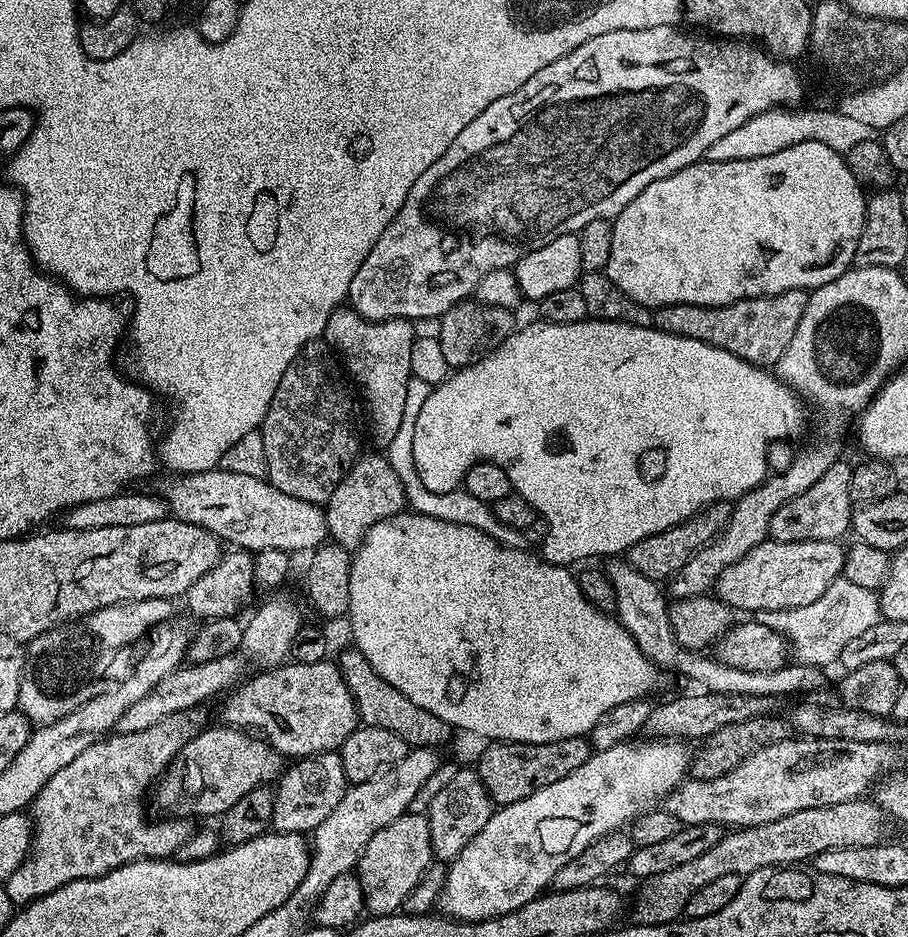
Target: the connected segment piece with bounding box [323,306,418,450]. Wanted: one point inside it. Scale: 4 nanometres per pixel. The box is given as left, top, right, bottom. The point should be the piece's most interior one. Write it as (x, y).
(376, 353)

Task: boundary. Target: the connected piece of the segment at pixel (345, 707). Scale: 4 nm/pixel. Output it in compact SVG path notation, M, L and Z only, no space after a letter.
M331 659L309 664L285 662L261 673L225 699L229 699L224 704L225 725L242 728L252 734L259 733L284 758L335 752L356 731L356 703L340 673L339 663Z

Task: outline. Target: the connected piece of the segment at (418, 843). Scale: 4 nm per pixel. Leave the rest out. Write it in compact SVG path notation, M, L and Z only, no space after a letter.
M407 811L404 813L404 815L396 818L390 826L386 826L385 828L380 830L378 832L378 834L376 834L374 836L374 838L372 838L370 840L370 842L368 842L366 844L366 850L364 851L363 856L360 857L360 862L358 865L358 875L360 877L360 881L362 882L362 890L364 891L365 909L367 909L367 911L369 913L371 913L372 916L394 916L394 915L397 915L397 913L399 913L401 911L401 909L403 909L400 907L402 907L403 904L407 902L408 895L410 895L411 892L414 891L415 888L419 886L420 879L422 879L423 876L427 874L428 867L430 867L431 864L434 864L434 853L432 851L432 838L430 836L430 822L428 821L428 817L427 817L427 815L425 815L425 813L422 813L422 812L409 812L409 811Z

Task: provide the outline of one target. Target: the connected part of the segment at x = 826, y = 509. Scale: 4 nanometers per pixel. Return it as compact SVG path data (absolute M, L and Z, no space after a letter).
M837 462L810 486L810 490L802 490L798 498L787 500L774 514L768 527L768 535L778 542L810 542L811 540L840 540L849 535L852 527L854 505L850 494L850 478L853 465Z

